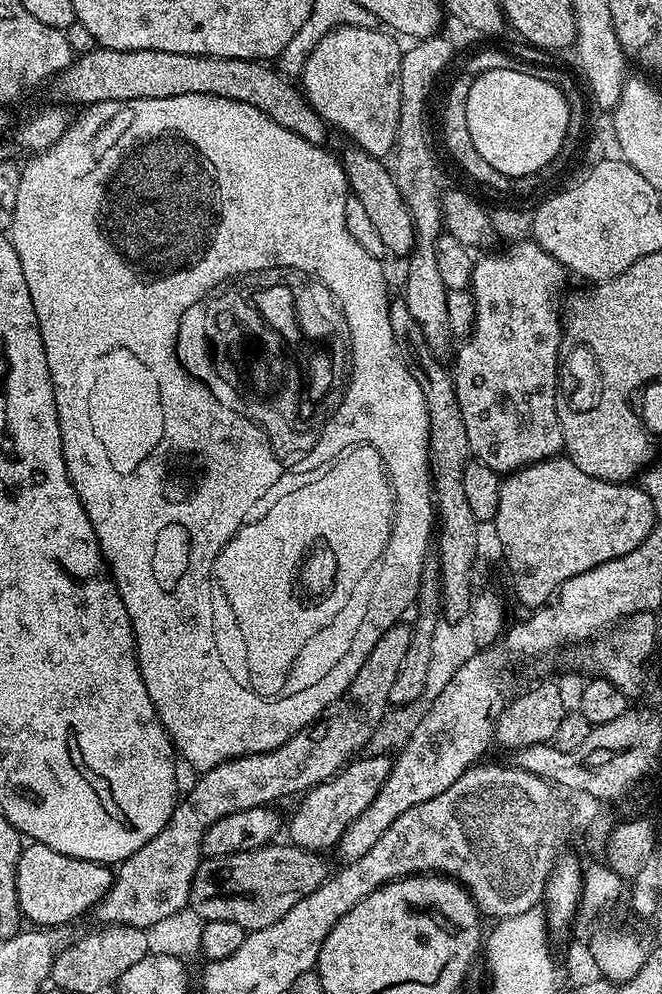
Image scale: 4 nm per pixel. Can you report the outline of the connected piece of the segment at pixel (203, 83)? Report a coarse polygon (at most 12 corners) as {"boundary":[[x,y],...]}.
{"boundary":[[92,46],[66,98],[210,94],[325,143],[329,125],[264,62]]}

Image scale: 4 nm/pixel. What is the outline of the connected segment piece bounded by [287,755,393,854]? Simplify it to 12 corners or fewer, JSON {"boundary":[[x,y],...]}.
{"boundary":[[363,756],[303,793],[287,836],[335,849],[374,802],[393,757]]}

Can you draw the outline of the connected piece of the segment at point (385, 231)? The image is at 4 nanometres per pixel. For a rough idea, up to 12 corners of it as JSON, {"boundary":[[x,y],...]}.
{"boundary":[[348,146],[342,155],[351,195],[382,238],[407,257],[416,222],[401,185],[379,156]]}

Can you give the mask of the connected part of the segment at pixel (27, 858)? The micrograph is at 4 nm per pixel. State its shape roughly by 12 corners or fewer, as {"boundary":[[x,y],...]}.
{"boundary":[[28,842],[20,849],[20,914],[65,926],[110,890],[109,865]]}

